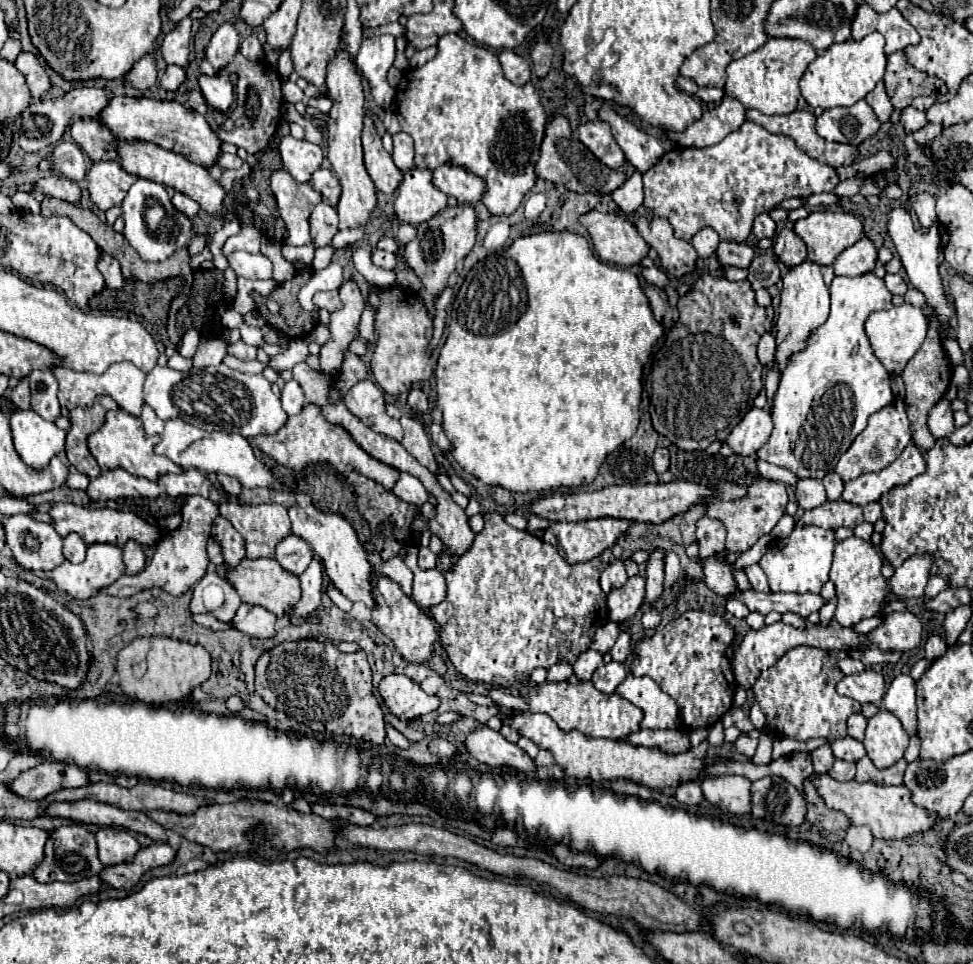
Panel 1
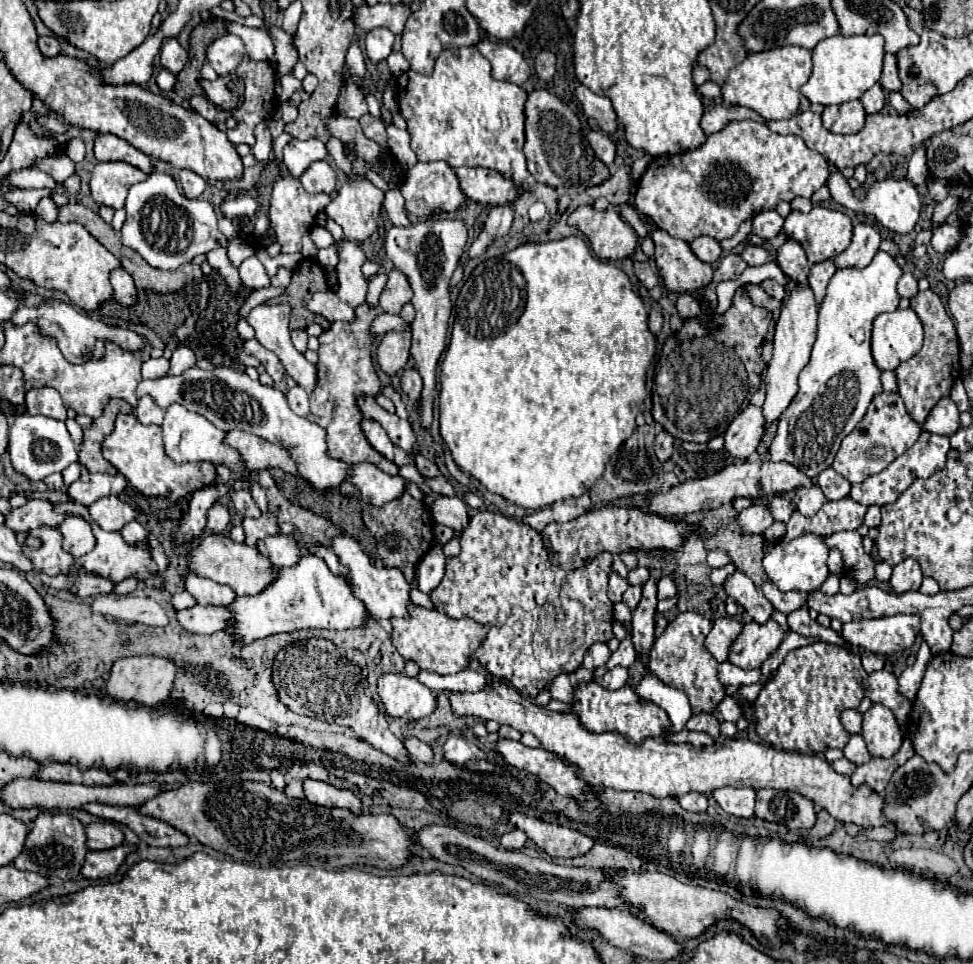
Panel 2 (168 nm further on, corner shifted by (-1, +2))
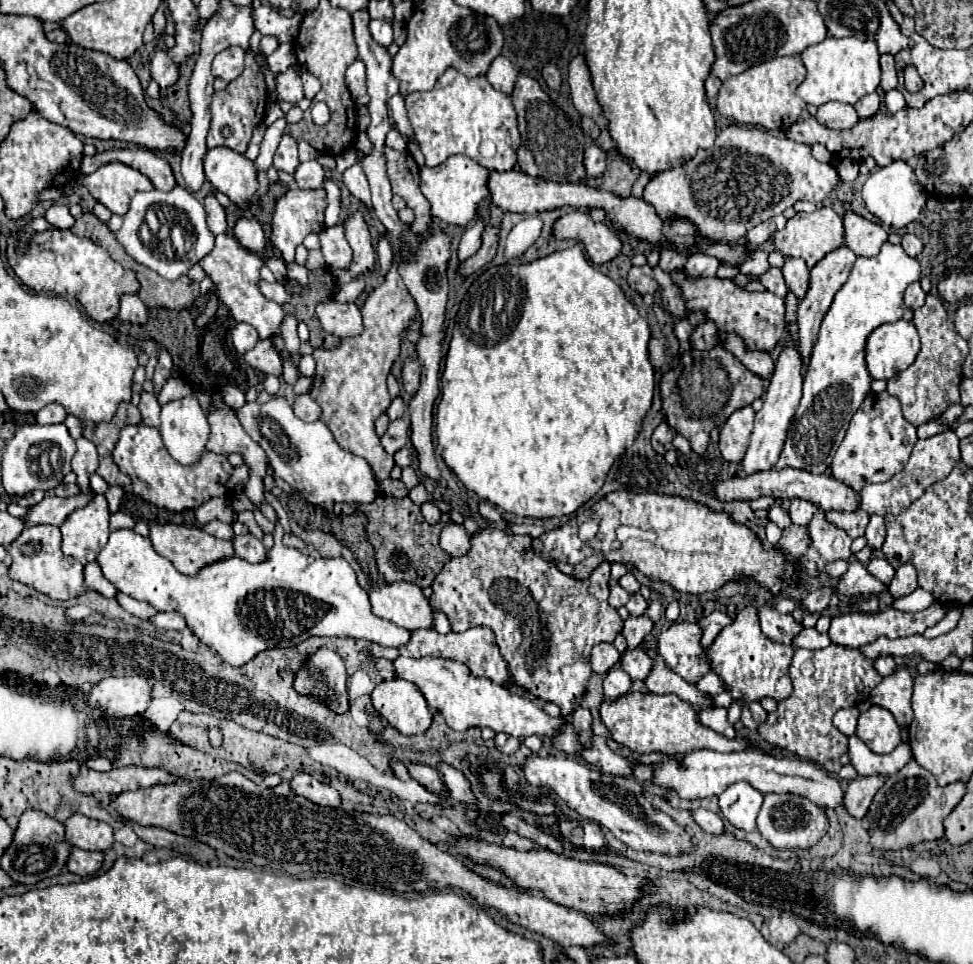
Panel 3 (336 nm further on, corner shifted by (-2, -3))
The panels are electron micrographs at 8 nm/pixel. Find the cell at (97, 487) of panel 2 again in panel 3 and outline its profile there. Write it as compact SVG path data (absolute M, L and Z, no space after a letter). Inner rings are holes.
M47 494L39 504L31 506L29 512L23 516L23 522L27 526L35 526L35 524L55 524L61 526L63 520L77 508L83 508L95 494L77 494L71 498L59 498L55 494Z

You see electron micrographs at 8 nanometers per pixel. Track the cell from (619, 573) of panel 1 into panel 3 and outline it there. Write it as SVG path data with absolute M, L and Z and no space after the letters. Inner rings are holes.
M611 580L611 596L609 596L609 604L613 608L619 608L619 606L625 606L629 600L629 594L619 586L617 580Z

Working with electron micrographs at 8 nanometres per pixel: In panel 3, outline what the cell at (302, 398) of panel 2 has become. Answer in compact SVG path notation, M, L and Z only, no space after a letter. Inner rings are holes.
M309 394L297 396L293 410L295 410L295 416L299 416L305 422L315 422L321 418L321 406Z

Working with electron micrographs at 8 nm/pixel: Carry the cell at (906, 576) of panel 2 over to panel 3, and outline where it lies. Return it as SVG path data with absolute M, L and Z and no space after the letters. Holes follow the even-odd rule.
M903 564L897 568L891 584L889 584L889 592L893 598L901 598L911 594L917 588L917 570L913 564Z

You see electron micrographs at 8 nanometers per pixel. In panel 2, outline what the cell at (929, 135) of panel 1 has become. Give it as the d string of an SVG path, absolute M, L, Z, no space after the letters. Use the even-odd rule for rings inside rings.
M918 147L908 163L908 175L906 175L914 185L928 183L928 165L926 165L926 147Z

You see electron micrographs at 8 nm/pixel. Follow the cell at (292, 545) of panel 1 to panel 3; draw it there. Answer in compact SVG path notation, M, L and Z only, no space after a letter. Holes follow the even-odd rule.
M245 534L245 536L233 536L231 540L233 548L235 548L235 556L247 560L247 562L261 562L265 558L265 548L261 544L261 540L257 540L253 534Z

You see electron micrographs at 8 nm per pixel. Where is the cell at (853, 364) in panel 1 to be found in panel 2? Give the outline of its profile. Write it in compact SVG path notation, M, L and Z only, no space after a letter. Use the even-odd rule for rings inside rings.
M878 251L872 263L860 271L856 269L838 269L834 277L830 279L830 285L826 289L826 297L820 303L820 317L818 317L818 339L812 349L810 363L800 371L798 377L798 393L788 405L788 409L780 415L778 433L770 445L770 461L786 461L800 471L804 471L810 479L818 477L820 471L828 469L834 461L834 455L840 449L842 439L862 421L866 415L866 409L870 401L882 393L880 375L882 371L872 359L870 353L870 329L876 315L884 311L892 311L898 307L898 293L896 293L896 281L900 279L902 269L898 267L896 259L890 257L884 251Z

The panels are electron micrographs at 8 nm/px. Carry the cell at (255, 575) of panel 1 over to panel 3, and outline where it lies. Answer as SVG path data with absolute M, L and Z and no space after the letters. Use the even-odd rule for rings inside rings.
M151 524L149 540L151 540L155 552L169 558L181 574L197 574L199 568L207 566L207 562L217 562L219 558L233 556L233 546L229 540L219 540L219 538L203 532L197 526L187 528L187 526L177 526L177 524Z

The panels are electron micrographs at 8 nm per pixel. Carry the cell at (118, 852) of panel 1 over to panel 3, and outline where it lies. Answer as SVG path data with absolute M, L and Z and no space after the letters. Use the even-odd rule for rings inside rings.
M73 814L65 820L65 838L71 846L81 850L109 850L113 846L113 828L105 822Z

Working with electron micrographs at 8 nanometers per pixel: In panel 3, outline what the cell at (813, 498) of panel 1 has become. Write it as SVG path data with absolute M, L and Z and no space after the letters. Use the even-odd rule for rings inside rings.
M795 498L795 500L791 500L789 516L791 516L793 524L797 524L797 526L807 526L807 522L811 522L815 510L817 510L817 506L815 506L813 502L807 502L807 500L801 500L801 498Z

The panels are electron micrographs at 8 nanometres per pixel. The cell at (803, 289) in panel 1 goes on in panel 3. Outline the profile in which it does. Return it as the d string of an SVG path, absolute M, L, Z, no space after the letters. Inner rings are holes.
M789 342L777 360L775 372L769 382L769 390L763 400L763 408L755 416L755 428L753 428L753 434L749 440L749 448L747 448L745 458L741 460L741 470L737 470L737 476L743 478L743 476L755 474L755 472L771 470L775 466L775 462L779 460L779 454L781 454L785 438L787 438L789 422L795 416L799 398L801 398L801 382L803 382L801 370L803 370L803 360L799 358L797 342Z

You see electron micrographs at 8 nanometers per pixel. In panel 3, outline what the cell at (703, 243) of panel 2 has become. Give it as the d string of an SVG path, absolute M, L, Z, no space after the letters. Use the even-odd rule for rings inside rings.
M691 254L683 270L689 278L703 278L703 276L715 276L717 268L719 262L715 262L715 258L707 258L707 254Z

